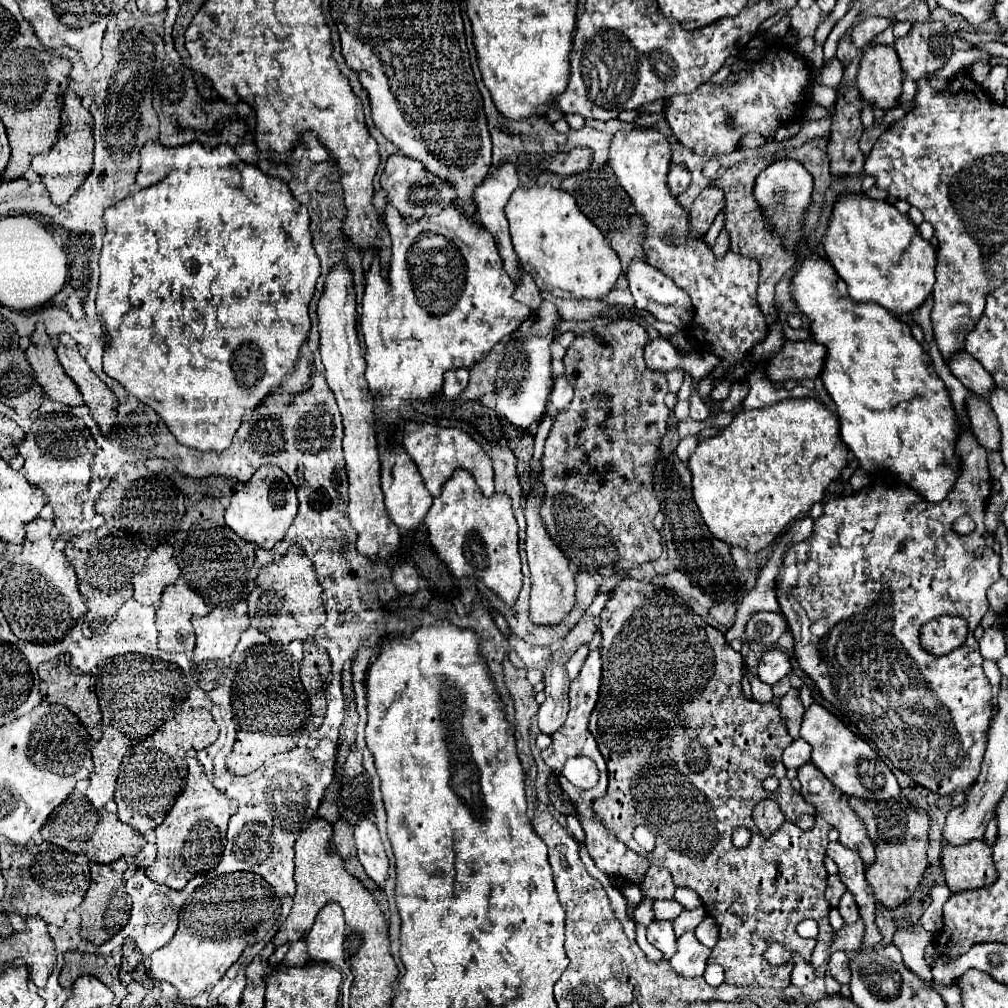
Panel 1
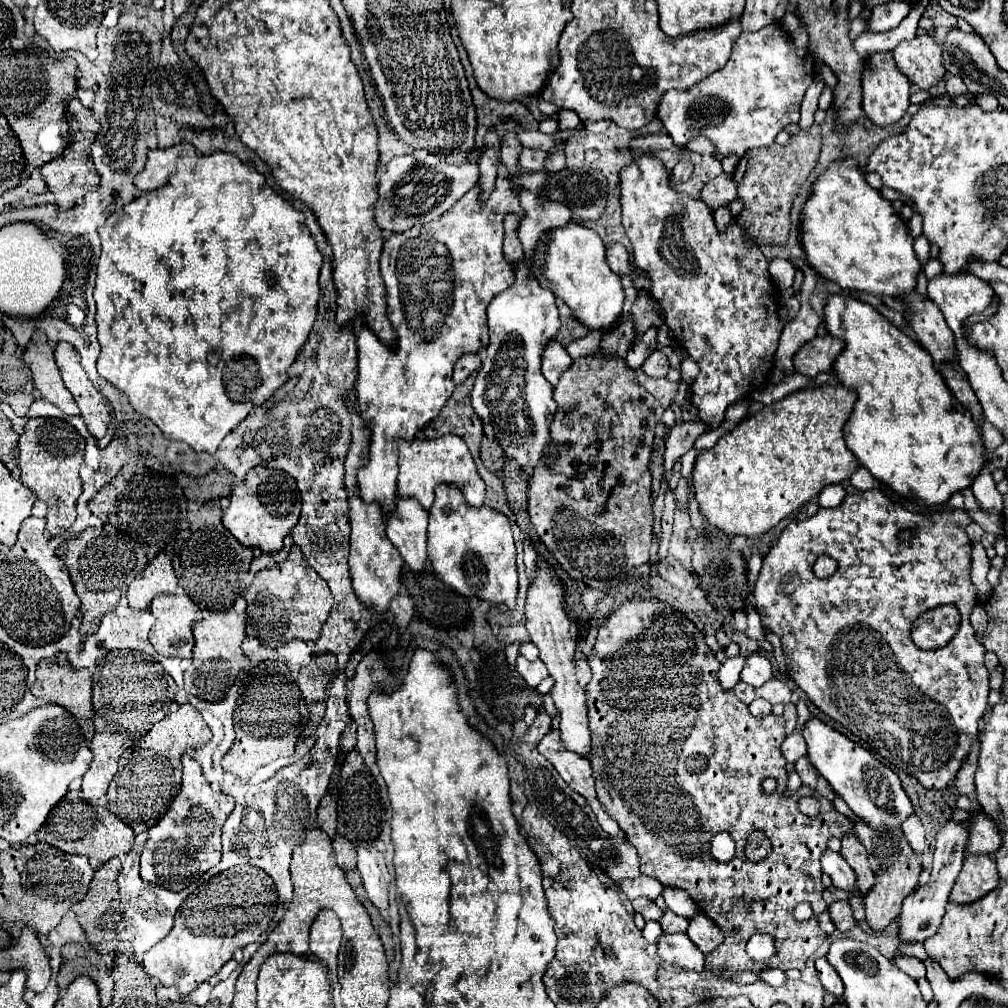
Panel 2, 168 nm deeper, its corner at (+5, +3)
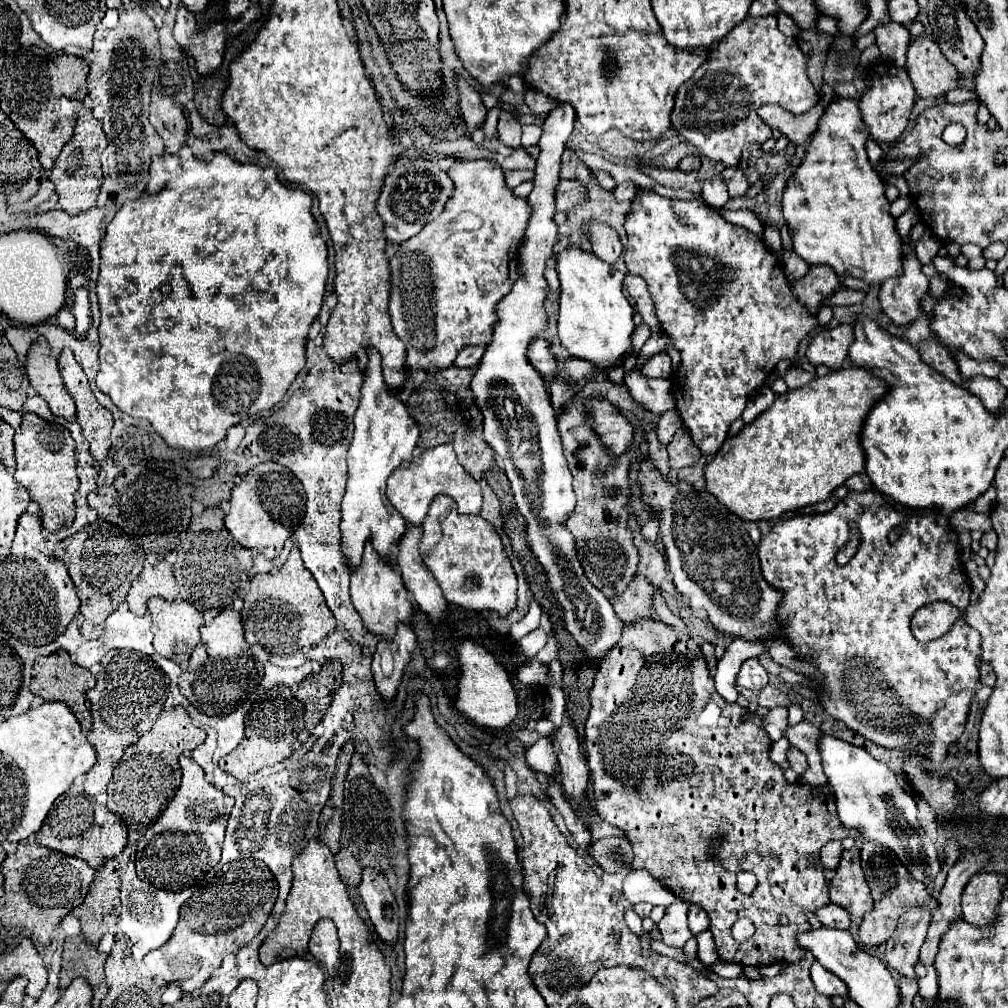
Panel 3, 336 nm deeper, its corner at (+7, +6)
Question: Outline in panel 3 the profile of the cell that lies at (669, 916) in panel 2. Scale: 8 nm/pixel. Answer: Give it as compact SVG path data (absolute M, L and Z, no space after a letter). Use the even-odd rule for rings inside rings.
M676 899L668 909L666 915L662 917L662 921L658 923L662 941L666 945L674 945L674 947L684 947L684 943L692 937L688 925L686 925L686 913L688 913L690 903L684 899Z

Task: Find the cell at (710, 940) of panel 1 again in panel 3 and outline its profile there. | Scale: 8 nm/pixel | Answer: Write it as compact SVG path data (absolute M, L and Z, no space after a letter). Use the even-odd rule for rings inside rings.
M710 931L698 933L698 935L696 935L696 941L698 941L698 953L696 953L698 959L700 959L706 967L718 963L718 953L716 953L716 949L714 949L714 937L712 937L712 933L710 933Z

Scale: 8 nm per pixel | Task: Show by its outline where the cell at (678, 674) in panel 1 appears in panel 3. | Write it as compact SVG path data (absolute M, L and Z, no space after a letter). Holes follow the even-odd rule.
M640 619L638 623L624 629L620 641L602 659L602 665L596 673L594 687L590 691L590 703L592 703L592 709L590 709L590 715L586 721L586 759L588 759L588 767L590 767L588 797L590 797L596 813L606 823L618 827L632 841L632 851L634 851L632 867L646 869L654 879L658 879L662 885L666 885L678 899L698 903L708 913L710 931L714 935L716 951L722 961L728 961L728 963L734 961L734 963L740 963L746 967L762 967L762 965L772 965L772 963L782 963L782 961L798 963L806 951L796 945L796 935L810 929L810 923L806 921L808 913L814 913L816 909L830 903L828 881L824 879L824 867L820 865L820 849L830 839L844 839L844 837L858 839L860 837L860 833L856 833L854 829L846 829L840 823L834 799L826 797L826 795L812 795L810 785L788 783L784 779L784 771L778 765L770 763L770 759L768 759L770 739L768 739L766 731L762 729L762 717L752 715L746 707L740 707L738 703L728 705L718 695L718 691L714 687L714 679L708 675L708 667L706 667L700 647L686 633L676 633L672 627L668 627L660 621ZM744 715L750 715L750 719L742 721ZM716 839L722 839L722 841L716 849L712 849L712 843ZM740 871L750 871L758 877L758 887L752 895L738 893L736 875ZM782 915L788 917L788 925L780 925ZM740 917L748 917L756 925L756 933L746 943L736 943L730 935L732 925Z

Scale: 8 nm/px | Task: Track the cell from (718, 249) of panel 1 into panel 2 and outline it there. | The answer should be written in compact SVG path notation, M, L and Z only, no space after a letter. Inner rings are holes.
M726 206L718 208L718 210L714 212L714 222L716 222L716 228L718 228L720 232L724 232L724 230L732 224L732 214L730 214L730 210L728 210Z

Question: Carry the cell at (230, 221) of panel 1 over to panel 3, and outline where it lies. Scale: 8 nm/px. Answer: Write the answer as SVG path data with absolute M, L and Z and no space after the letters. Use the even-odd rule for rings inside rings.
M184 145L180 151L176 154L165 153L162 156L156 156L152 158L150 166L150 185L147 185L145 195L142 195L140 199L136 201L128 201L124 203L124 207L116 213L116 217L112 219L112 223L108 225L108 231L106 231L106 237L104 241L100 243L100 259L99 276L96 285L96 295L98 298L98 305L100 305L100 313L102 313L102 321L100 321L98 327L99 341L100 341L100 371L96 375L96 387L104 393L104 395L110 395L112 403L122 409L124 413L128 413L130 417L136 417L136 419L148 419L152 423L152 427L156 429L156 433L174 449L184 449L184 451L190 451L190 453L200 453L204 449L214 449L218 441L222 441L226 437L226 431L240 423L242 419L248 419L260 411L266 411L266 409L272 409L276 403L282 401L282 397L286 395L288 387L292 385L292 381L296 379L296 375L300 373L300 369L304 367L304 359L306 359L306 337L308 337L308 329L312 325L312 321L316 319L316 315L320 313L320 307L322 307L322 299L324 299L324 283L326 283L326 277L328 277L328 249L326 249L326 243L324 239L320 237L320 227L312 215L312 197L308 193L304 193L302 189L290 189L290 187L284 187L278 177L276 177L276 171L272 167L256 167L256 165L242 165L238 161L234 161L228 153L220 151L216 153L216 157L212 161L200 161L196 158L191 149Z

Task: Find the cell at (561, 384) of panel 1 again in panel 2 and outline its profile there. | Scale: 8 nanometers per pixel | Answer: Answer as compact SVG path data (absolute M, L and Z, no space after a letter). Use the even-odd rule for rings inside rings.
M552 340L546 346L544 354L542 354L542 374L544 374L544 378L552 386L556 386L558 380L560 380L560 376L562 376L562 372L568 370L570 364L572 364L572 358L566 354L564 346L560 342Z

